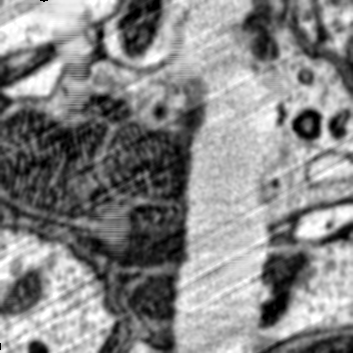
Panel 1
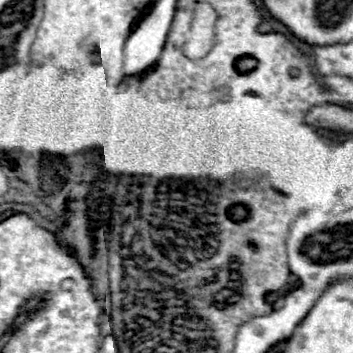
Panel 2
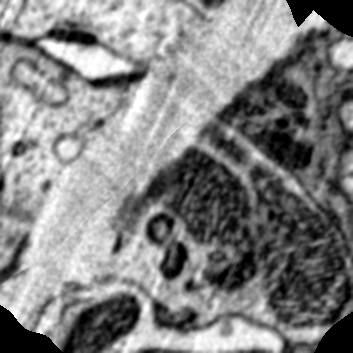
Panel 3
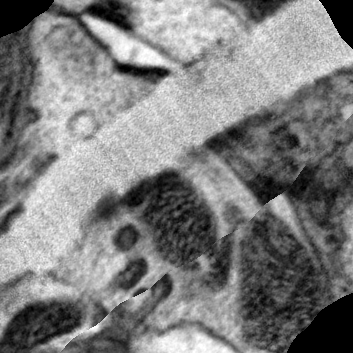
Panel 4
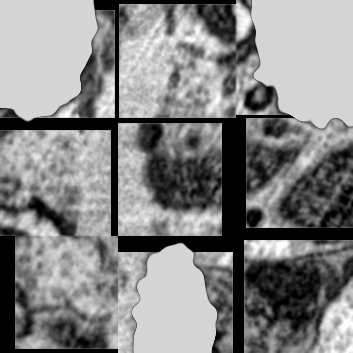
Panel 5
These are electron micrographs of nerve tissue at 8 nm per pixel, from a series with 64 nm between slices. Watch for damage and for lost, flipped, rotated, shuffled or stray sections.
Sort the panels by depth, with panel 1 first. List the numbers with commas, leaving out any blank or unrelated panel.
1, 2, 3, 4, 5

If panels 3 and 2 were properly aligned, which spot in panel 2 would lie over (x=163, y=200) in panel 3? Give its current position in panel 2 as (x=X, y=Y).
(x=217, y=195)

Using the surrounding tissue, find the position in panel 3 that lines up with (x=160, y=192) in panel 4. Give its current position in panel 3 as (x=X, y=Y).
(x=182, y=175)

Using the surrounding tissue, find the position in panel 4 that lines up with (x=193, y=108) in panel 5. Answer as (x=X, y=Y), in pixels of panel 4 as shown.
(x=105, y=246)

